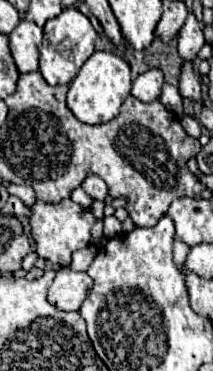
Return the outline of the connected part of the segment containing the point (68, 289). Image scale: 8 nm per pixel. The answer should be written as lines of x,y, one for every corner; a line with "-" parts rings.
60,268
48,288
48,302
60,310
78,310
92,288
92,278
86,272

